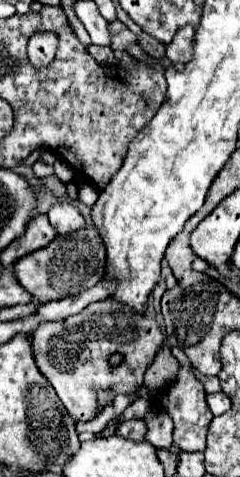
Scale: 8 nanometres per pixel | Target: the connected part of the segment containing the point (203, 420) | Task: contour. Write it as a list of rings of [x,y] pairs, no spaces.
[[[173,347],[173,357],[179,361],[179,371],[175,375],[175,379],[161,391],[153,393],[151,397],[151,409],[161,409],[165,411],[171,419],[173,419],[173,441],[179,449],[183,451],[205,451],[205,437],[207,437],[207,427],[213,419],[213,413],[207,407],[207,393],[205,387],[201,385],[201,381],[195,377],[193,367],[189,363],[189,359],[185,357],[185,353],[179,347]]]

